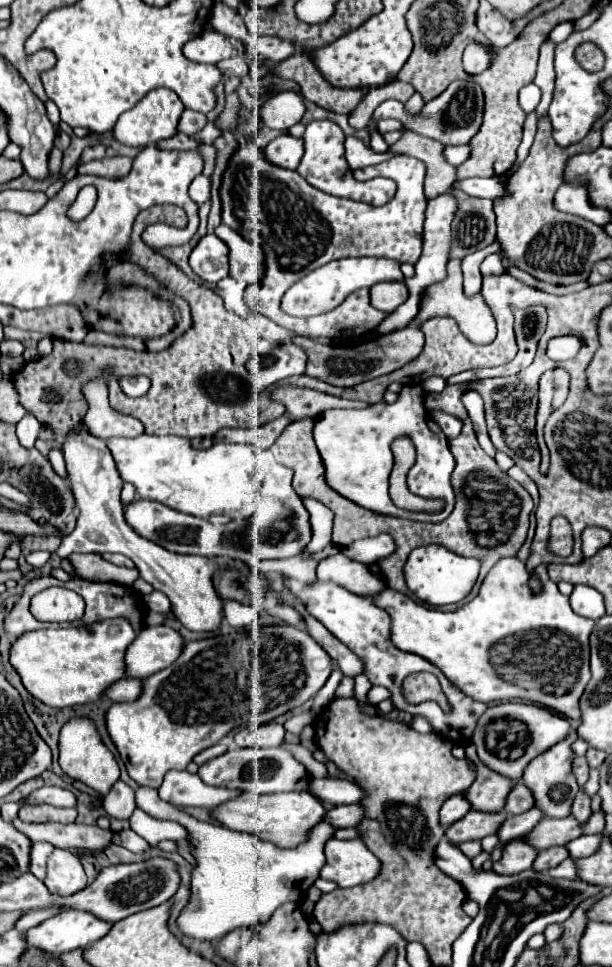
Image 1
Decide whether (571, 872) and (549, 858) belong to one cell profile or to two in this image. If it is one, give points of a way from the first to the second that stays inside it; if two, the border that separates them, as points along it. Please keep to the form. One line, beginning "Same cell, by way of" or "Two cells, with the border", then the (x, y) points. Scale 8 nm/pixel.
Two cells, with the border (548, 873), (551, 869), (558, 867), (562, 862), (564, 862), (565, 859), (569, 858)

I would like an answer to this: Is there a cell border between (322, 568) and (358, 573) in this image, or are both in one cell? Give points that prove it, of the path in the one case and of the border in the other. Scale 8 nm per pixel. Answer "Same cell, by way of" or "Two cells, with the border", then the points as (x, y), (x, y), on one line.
Same cell, by way of (340, 569)

